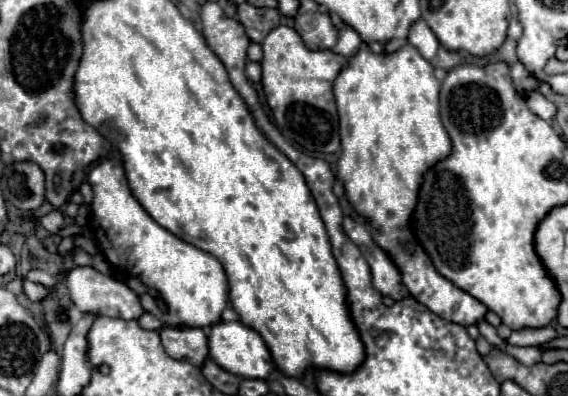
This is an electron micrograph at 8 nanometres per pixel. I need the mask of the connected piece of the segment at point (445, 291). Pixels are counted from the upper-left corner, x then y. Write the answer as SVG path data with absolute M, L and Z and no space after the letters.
M363 42L359 52L351 56L351 60L343 66L343 70L333 82L333 92L339 110L339 134L341 134L341 156L337 162L337 174L345 184L353 208L371 226L375 242L401 268L403 282L409 288L409 292L437 316L467 326L481 320L487 308L477 298L469 296L465 290L457 288L453 282L443 278L433 268L423 248L415 244L415 238L407 228L425 170L431 168L441 158L445 158L451 150L449 136L445 134L445 128L441 126L441 118L439 118L439 86L441 82L433 76L431 62L425 60L411 44L405 44L395 52L375 54L369 48L369 44Z

